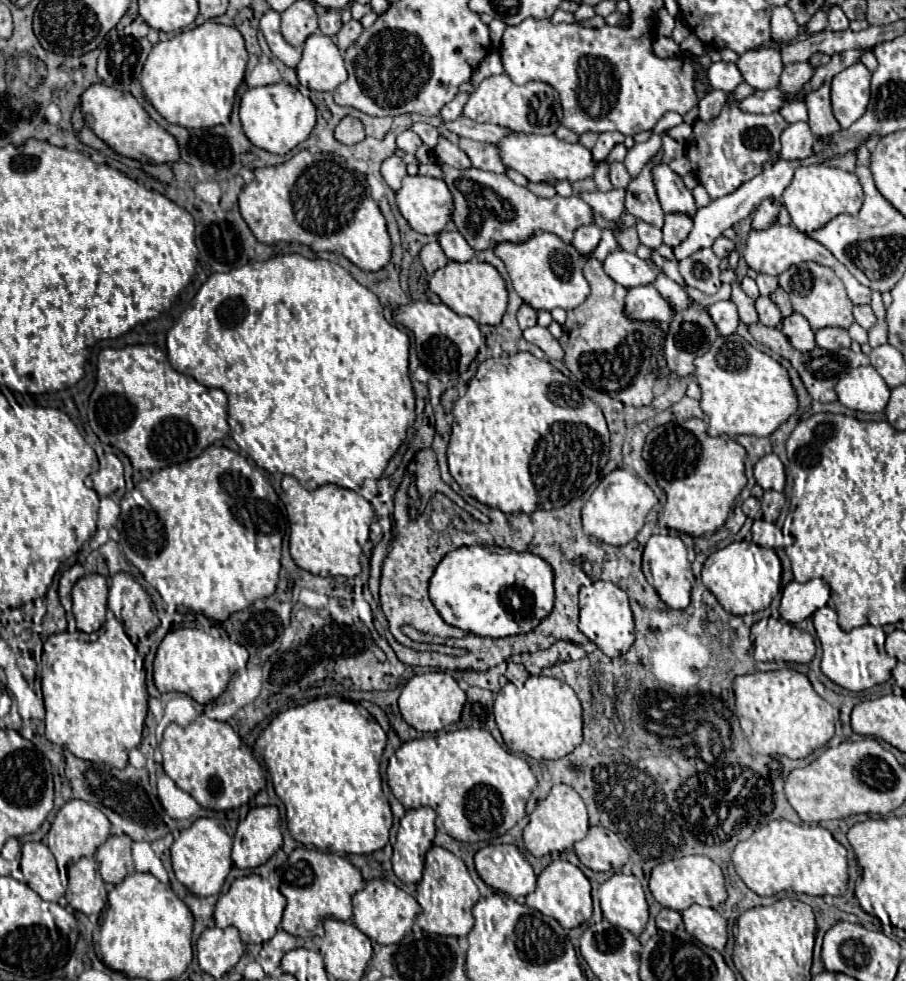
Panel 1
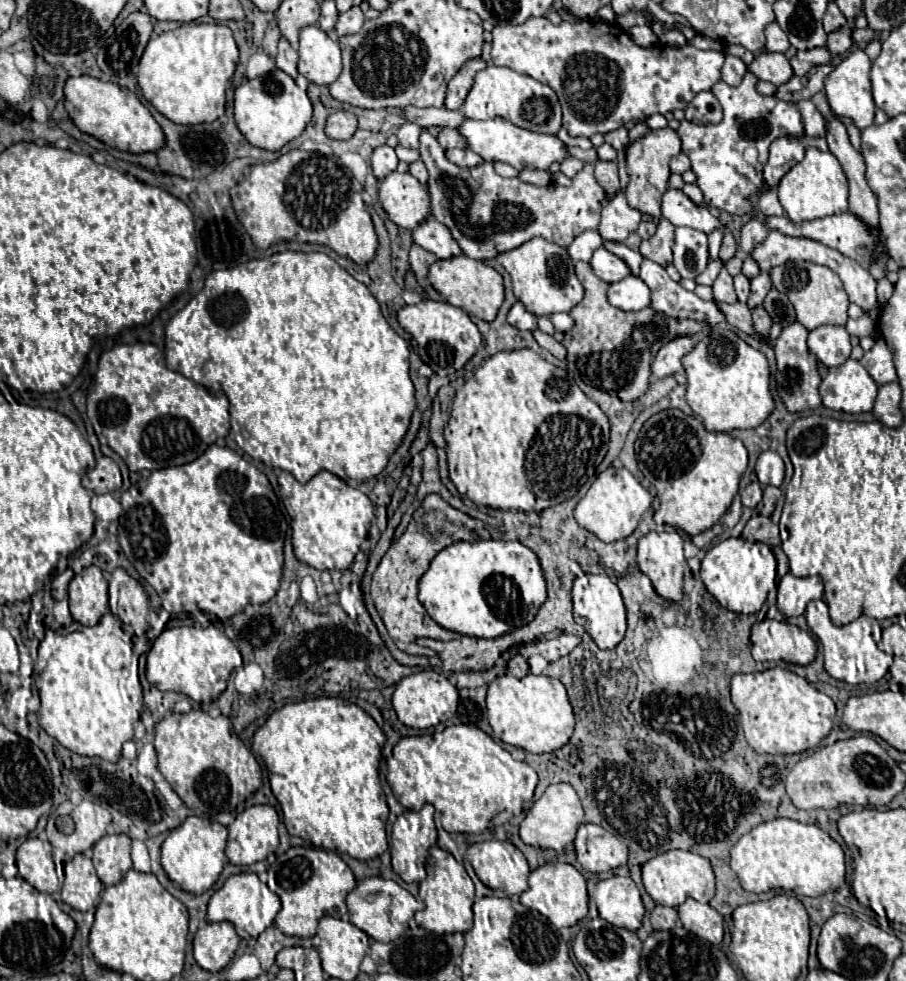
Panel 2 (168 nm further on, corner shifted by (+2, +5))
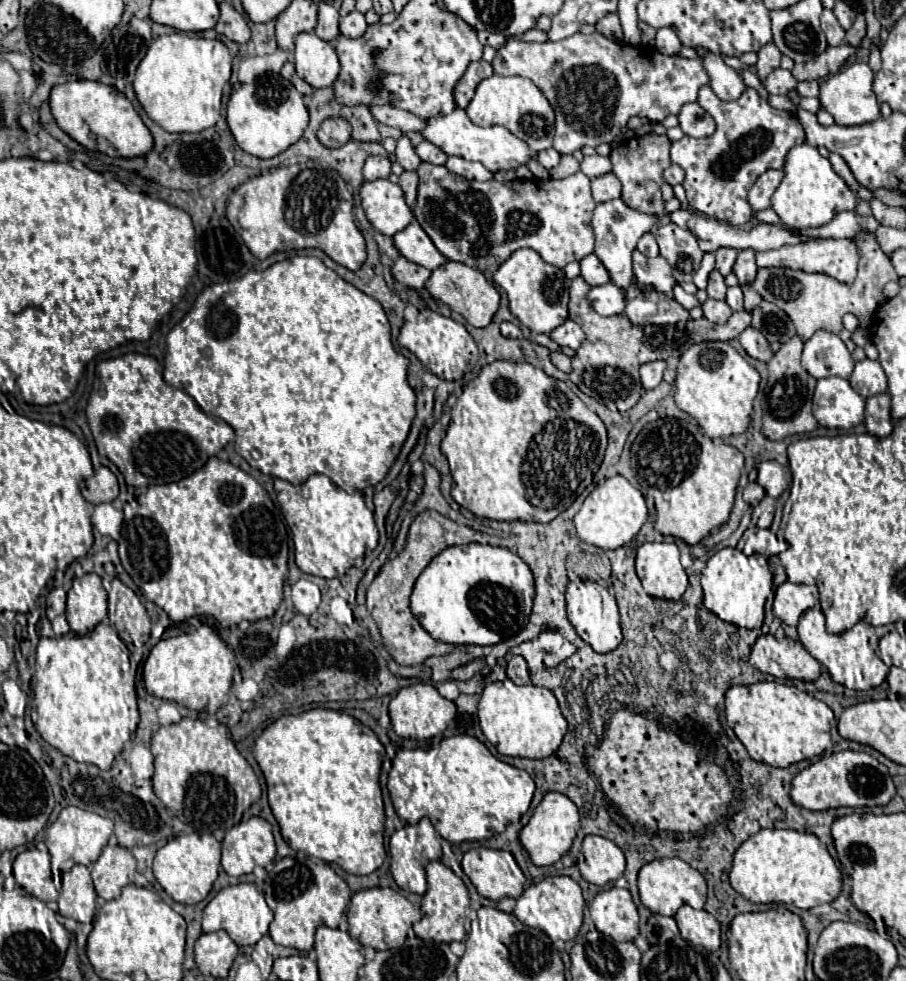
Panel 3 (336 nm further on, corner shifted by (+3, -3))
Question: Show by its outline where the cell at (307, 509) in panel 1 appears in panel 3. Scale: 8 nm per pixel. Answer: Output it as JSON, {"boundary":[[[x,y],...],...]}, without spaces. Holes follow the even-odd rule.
{"boundary":[[[312,474],[302,486],[294,486],[276,478],[274,490],[278,490],[282,514],[292,530],[296,564],[306,574],[322,578],[342,576],[348,568],[354,566],[356,558],[364,556],[367,548],[372,550],[378,545],[373,511],[368,510],[360,492],[348,494],[324,474]]]}

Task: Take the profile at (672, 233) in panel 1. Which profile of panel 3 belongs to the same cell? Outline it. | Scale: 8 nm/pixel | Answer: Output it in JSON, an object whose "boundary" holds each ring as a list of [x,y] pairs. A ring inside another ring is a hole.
{"boundary":[[[638,250],[632,252],[632,268],[634,268],[634,282],[638,286],[638,290],[658,290],[660,294],[666,294],[668,298],[674,298],[672,288],[676,284],[670,264],[662,258],[646,258],[644,254],[640,254]]]}

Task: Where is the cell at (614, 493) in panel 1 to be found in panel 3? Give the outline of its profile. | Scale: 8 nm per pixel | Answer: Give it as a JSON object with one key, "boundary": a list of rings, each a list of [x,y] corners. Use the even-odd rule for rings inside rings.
{"boundary":[[[618,474],[618,476],[606,478],[588,494],[580,512],[574,516],[574,526],[576,526],[578,538],[584,540],[586,544],[598,546],[602,550],[616,550],[628,544],[638,534],[638,530],[646,520],[648,520],[648,508],[642,492],[636,490],[624,476]]]}

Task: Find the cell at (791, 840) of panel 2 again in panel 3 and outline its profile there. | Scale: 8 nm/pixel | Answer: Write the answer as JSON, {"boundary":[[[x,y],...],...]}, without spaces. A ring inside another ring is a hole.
{"boundary":[[[760,830],[736,850],[730,884],[754,904],[778,902],[810,910],[838,898],[842,874],[826,846],[814,834],[796,830]]]}

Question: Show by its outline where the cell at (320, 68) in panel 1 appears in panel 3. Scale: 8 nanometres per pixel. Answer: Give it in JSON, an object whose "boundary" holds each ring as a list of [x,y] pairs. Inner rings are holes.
{"boundary":[[[302,32],[296,38],[296,74],[312,88],[328,88],[340,72],[336,50],[314,32]]]}

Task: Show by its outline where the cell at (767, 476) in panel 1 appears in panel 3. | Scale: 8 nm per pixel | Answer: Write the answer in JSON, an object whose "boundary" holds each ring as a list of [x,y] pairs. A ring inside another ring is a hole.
{"boundary":[[[762,462],[758,466],[758,484],[766,490],[768,496],[778,498],[788,484],[784,476],[784,468],[778,462]]]}

